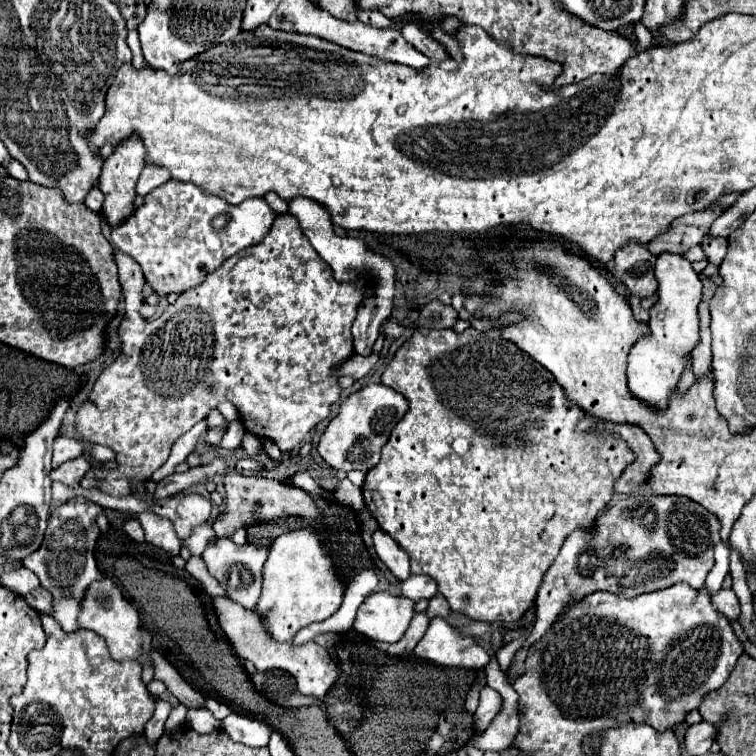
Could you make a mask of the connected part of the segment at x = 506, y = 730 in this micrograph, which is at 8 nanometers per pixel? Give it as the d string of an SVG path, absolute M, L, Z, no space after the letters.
M499 669L487 671L487 685L501 693L503 705L501 705L499 715L487 727L487 731L483 731L481 735L475 735L471 739L471 745L475 745L481 751L505 751L507 747L511 747L511 743L519 731L519 713L517 713L519 695L505 681L505 677Z

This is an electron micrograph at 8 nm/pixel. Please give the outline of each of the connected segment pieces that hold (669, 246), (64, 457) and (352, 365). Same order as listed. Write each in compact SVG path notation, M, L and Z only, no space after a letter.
M715 207L711 211L699 211L699 213L679 217L669 231L659 233L647 245L649 251L653 255L659 255L661 251L683 255L687 249L701 243L701 239L707 235L711 221L715 221L715 217L719 217L719 213L723 213L723 209L727 209L727 207Z
M57 437L59 445L53 447L53 467L59 467L61 463L75 459L79 455L83 455L83 443L77 439L69 439L69 437Z
M372 353L367 357L361 356L362 355L354 355L345 363L343 363L343 365L341 365L340 367L333 369L332 372L336 375L343 374L343 376L352 376L356 380L364 377L371 371L371 369L379 360L379 354Z

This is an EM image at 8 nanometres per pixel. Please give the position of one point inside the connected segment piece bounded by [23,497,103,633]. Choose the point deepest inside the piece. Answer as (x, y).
(65, 565)

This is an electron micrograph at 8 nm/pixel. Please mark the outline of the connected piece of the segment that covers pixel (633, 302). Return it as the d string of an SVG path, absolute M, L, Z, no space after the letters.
M631 295L629 297L629 305L631 305L631 309L633 315L635 315L635 319L639 319L639 321L649 321L649 309L653 307L653 303L657 301L657 295L653 295L653 297L647 297L647 299L641 299L641 297L635 297L635 295Z

